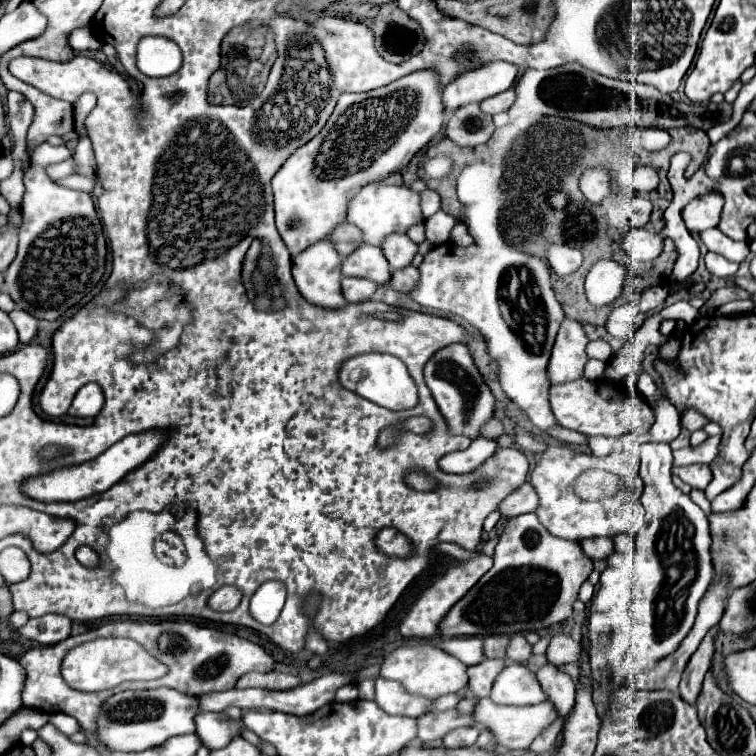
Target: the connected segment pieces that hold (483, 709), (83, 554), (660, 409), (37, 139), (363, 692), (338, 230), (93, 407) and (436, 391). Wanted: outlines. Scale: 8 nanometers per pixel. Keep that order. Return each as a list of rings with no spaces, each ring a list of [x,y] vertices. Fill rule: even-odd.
[[[482,698],[482,700],[476,700],[472,716],[474,716],[474,722],[480,724],[480,728],[492,732],[498,746],[504,746],[510,750],[526,750],[532,744],[532,740],[538,736],[538,732],[542,732],[542,728],[546,728],[556,714],[554,714],[554,706],[548,700],[536,706],[514,708],[514,706],[498,706],[490,698]]]
[[[80,546],[76,550],[76,558],[84,566],[96,566],[98,564],[98,554],[94,554],[94,550],[90,550],[88,546]]]
[[[660,398],[652,404],[652,412],[656,416],[656,422],[650,430],[640,437],[640,443],[646,442],[674,442],[680,434],[680,414],[670,404],[668,398]]]
[[[24,94],[32,106],[34,106],[34,120],[32,126],[28,130],[28,138],[26,138],[26,146],[28,146],[28,154],[32,154],[32,150],[36,146],[40,146],[50,134],[66,134],[74,130],[74,118],[72,118],[72,104],[70,102],[62,102],[56,98],[50,98],[46,94]]]
[[[366,679],[358,682],[359,697],[361,700],[373,700],[375,695],[375,681]]]
[[[348,222],[338,224],[330,234],[328,240],[334,244],[336,252],[340,256],[348,256],[350,252],[354,252],[354,248],[358,248],[358,244],[362,244],[362,236],[358,232],[358,228],[354,228]]]
[[[86,384],[76,392],[72,406],[68,408],[68,414],[78,416],[78,418],[92,418],[100,412],[102,404],[104,404],[104,394],[102,394],[100,386],[98,384]]]
[[[452,344],[450,348],[442,348],[432,356],[432,360],[426,364],[426,386],[430,388],[432,396],[436,396],[436,404],[452,436],[468,436],[472,440],[484,436],[482,426],[492,420],[496,398],[492,396],[488,384],[474,364],[470,350],[464,344]]]

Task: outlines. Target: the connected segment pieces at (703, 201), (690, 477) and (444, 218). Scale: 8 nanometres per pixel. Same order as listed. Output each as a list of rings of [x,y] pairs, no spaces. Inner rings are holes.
[[[704,194],[686,204],[686,208],[682,210],[682,220],[690,232],[702,232],[718,224],[720,210],[722,210],[722,196]]]
[[[692,464],[692,466],[682,466],[682,468],[674,468],[672,470],[676,476],[680,476],[686,484],[690,484],[692,488],[704,490],[710,480],[712,480],[712,470],[710,464]]]
[[[438,210],[434,216],[430,216],[430,218],[424,220],[424,226],[426,226],[426,240],[432,242],[434,246],[448,242],[450,230],[452,230],[454,224],[456,224],[456,220],[454,220],[450,214]]]

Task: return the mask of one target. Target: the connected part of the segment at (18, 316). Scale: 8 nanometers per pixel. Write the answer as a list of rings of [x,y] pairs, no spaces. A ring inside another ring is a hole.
[[[16,308],[10,312],[10,320],[14,322],[18,336],[20,336],[20,344],[28,344],[34,336],[36,336],[36,324],[38,320],[34,316],[30,316],[28,312],[24,312],[22,308]]]

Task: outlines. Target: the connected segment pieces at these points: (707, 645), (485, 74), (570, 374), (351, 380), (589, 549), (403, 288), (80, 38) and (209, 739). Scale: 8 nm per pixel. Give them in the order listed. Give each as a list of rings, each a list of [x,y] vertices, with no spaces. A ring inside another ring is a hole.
[[[712,628],[706,638],[702,640],[700,648],[692,654],[684,674],[682,674],[682,682],[680,682],[680,698],[692,706],[696,706],[698,702],[698,696],[702,692],[702,682],[704,682],[704,676],[710,668],[710,658],[714,654],[714,634],[716,634],[716,628]]]
[[[488,62],[480,68],[462,72],[444,90],[446,110],[452,112],[462,104],[482,102],[484,98],[508,90],[514,84],[516,74],[518,68],[510,62]]]
[[[566,318],[558,330],[556,344],[552,348],[550,364],[548,364],[548,378],[552,384],[570,382],[582,376],[586,356],[588,336],[584,324],[578,320]]]
[[[368,352],[368,354],[360,354],[360,356],[352,356],[350,360],[346,360],[338,372],[340,384],[354,392],[360,394],[366,400],[372,400],[378,406],[390,408],[390,410],[406,410],[412,408],[418,402],[418,392],[416,392],[416,384],[414,380],[410,380],[406,366],[390,356],[390,354],[380,354],[380,352]]]
[[[606,536],[586,538],[580,544],[582,544],[582,550],[586,552],[586,556],[590,556],[592,560],[608,558],[614,552],[614,542],[612,542],[612,538],[606,538]]]
[[[406,266],[402,270],[394,270],[388,284],[398,292],[410,292],[410,288],[414,288],[416,282],[418,282],[418,268]]]
[[[90,26],[72,30],[70,36],[68,36],[68,44],[70,44],[76,52],[80,52],[80,50],[100,50],[100,48],[102,48],[102,42],[92,34]]]
[[[200,712],[194,718],[194,724],[198,738],[210,750],[226,746],[234,736],[240,734],[242,728],[242,720],[234,722],[224,712]]]

